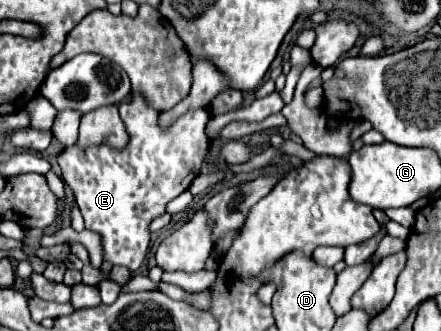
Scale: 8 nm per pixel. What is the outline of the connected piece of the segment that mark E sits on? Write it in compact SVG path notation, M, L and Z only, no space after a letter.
M133 91L131 99L119 105L119 113L121 113L121 119L129 133L129 145L123 151L115 151L105 145L93 147L93 149L89 147L85 151L81 151L77 145L73 145L57 155L57 163L61 167L63 181L75 193L77 205L85 219L85 227L101 237L103 259L109 261L111 265L123 265L133 273L139 269L139 265L143 263L143 259L147 255L149 225L151 225L153 217L163 215L167 203L171 199L179 197L183 191L187 191L191 181L201 175L203 155L209 147L209 139L205 137L205 127L207 127L207 121L211 119L211 111L209 111L209 107L191 109L191 111L183 113L175 123L171 123L169 127L163 129L159 125L161 113L157 109L153 109L141 93Z

